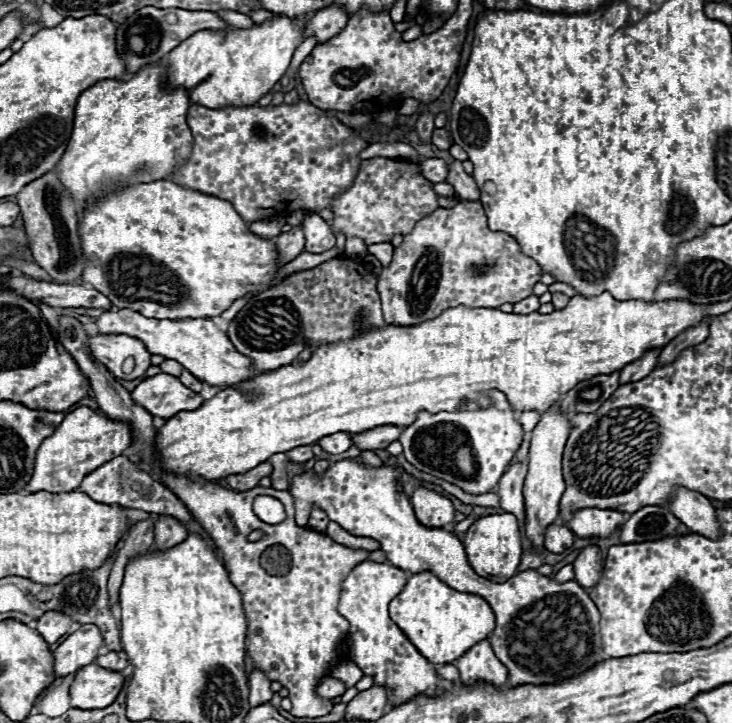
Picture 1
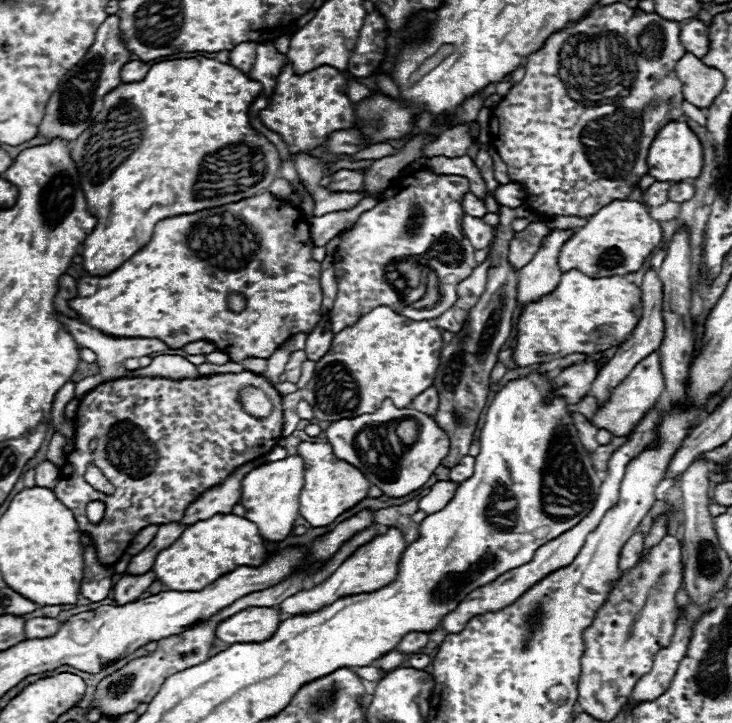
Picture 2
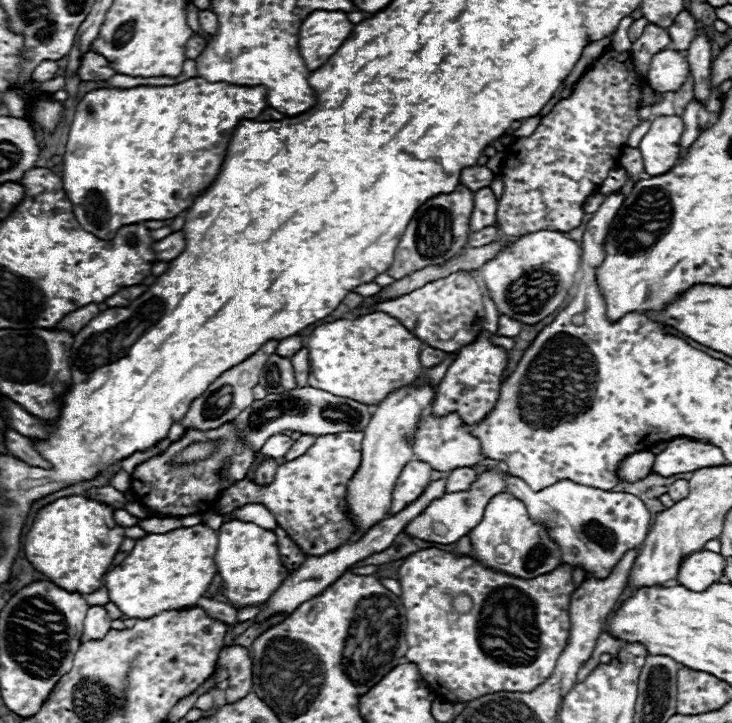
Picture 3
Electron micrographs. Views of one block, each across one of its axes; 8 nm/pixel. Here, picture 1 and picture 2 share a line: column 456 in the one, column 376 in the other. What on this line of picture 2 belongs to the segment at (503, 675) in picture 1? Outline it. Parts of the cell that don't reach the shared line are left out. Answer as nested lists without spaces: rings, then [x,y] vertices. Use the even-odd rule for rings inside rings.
[[[390,650],[390,652],[384,654],[382,658],[374,660],[372,666],[382,668],[382,670],[386,672],[386,670],[392,670],[392,668],[396,668],[396,666],[402,666],[406,658],[408,658],[408,654],[404,654],[404,652],[400,652],[400,650]]]

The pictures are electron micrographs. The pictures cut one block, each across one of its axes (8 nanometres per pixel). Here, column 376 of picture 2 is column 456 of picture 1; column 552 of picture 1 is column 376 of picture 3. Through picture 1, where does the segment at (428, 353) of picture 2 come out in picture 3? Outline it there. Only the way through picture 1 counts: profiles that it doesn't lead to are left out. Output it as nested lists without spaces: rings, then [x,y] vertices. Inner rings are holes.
[[[372,312],[356,320],[336,320],[322,324],[308,336],[306,342],[310,360],[308,386],[376,406],[392,390],[422,376],[422,346],[424,344],[408,328],[404,328],[386,312]]]

